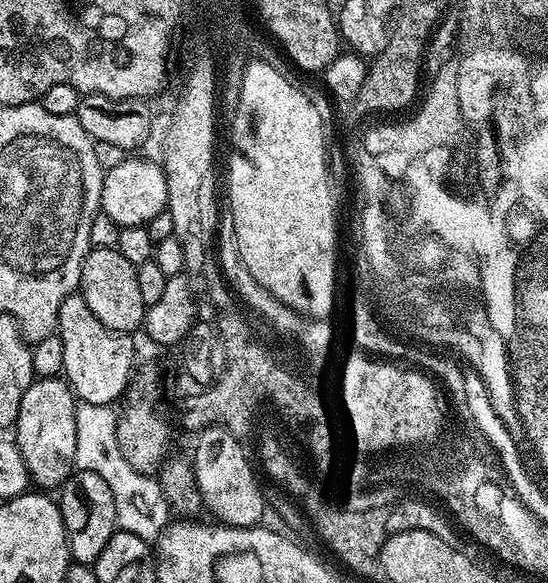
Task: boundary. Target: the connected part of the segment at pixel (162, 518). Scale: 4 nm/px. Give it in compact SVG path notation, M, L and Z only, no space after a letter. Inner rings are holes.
M80 401L76 407L76 469L94 471L94 475L105 481L110 487L110 495L114 495L114 511L116 524L130 535L138 535L138 539L149 543L170 524L170 506L164 498L164 492L155 476L139 473L126 463L122 451L118 447L116 419L118 413L112 405L95 405Z

